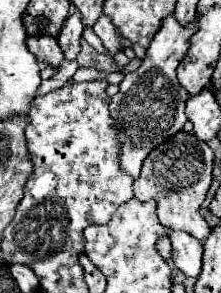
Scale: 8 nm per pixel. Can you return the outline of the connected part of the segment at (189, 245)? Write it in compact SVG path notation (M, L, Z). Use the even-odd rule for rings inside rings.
M171 233L171 261L173 265L185 273L187 277L199 277L201 273L201 255L203 247L195 237L189 237L185 233Z

